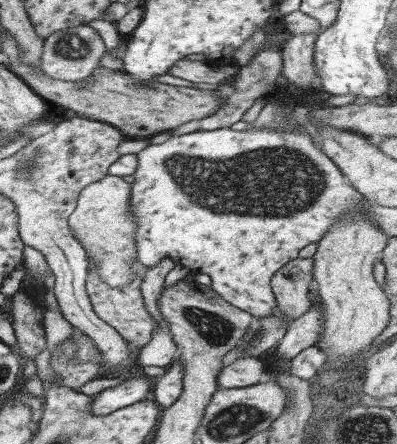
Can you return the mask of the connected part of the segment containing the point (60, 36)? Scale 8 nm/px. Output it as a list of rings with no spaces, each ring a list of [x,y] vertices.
[[[85,24],[71,26],[57,30],[57,32],[53,31],[44,40],[44,52],[40,66],[47,76],[55,80],[77,82],[77,80],[88,78],[93,73],[105,51],[102,36],[94,28]]]

